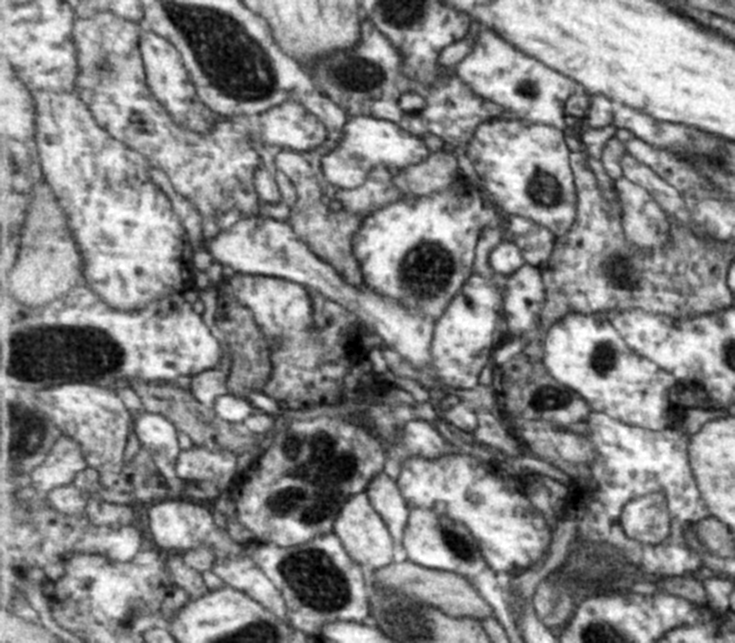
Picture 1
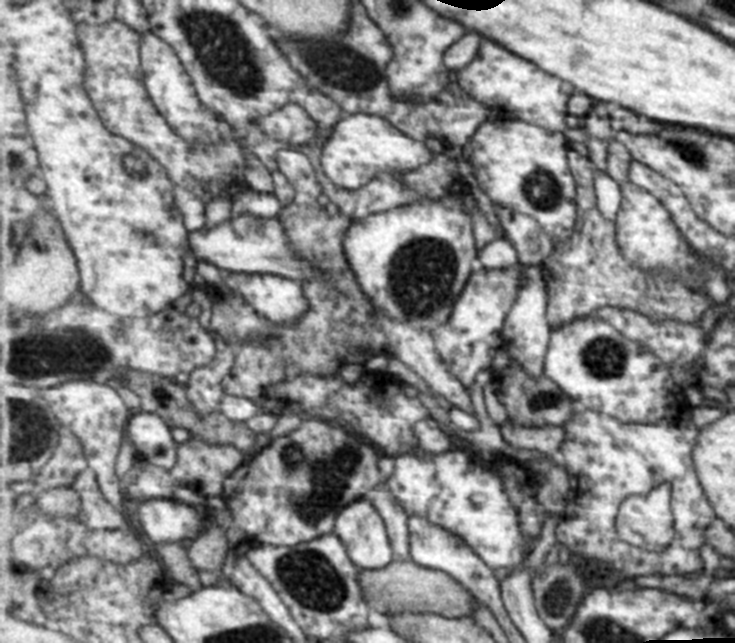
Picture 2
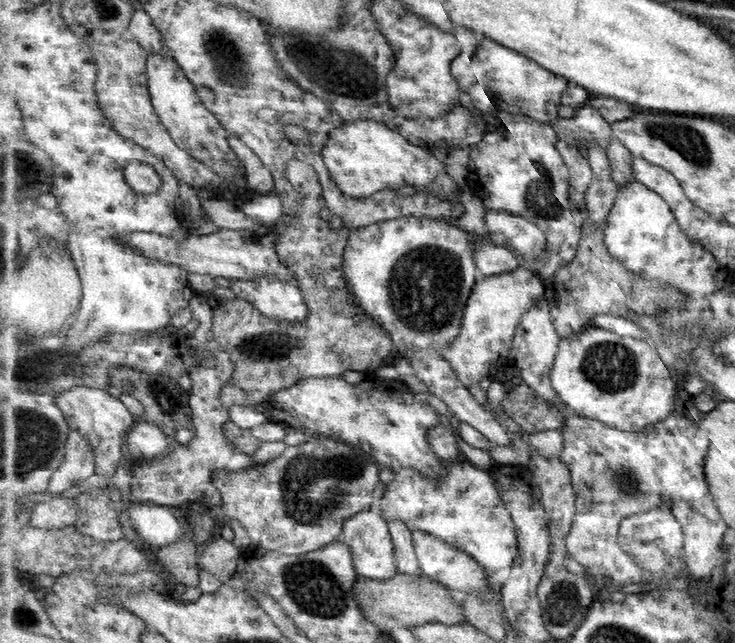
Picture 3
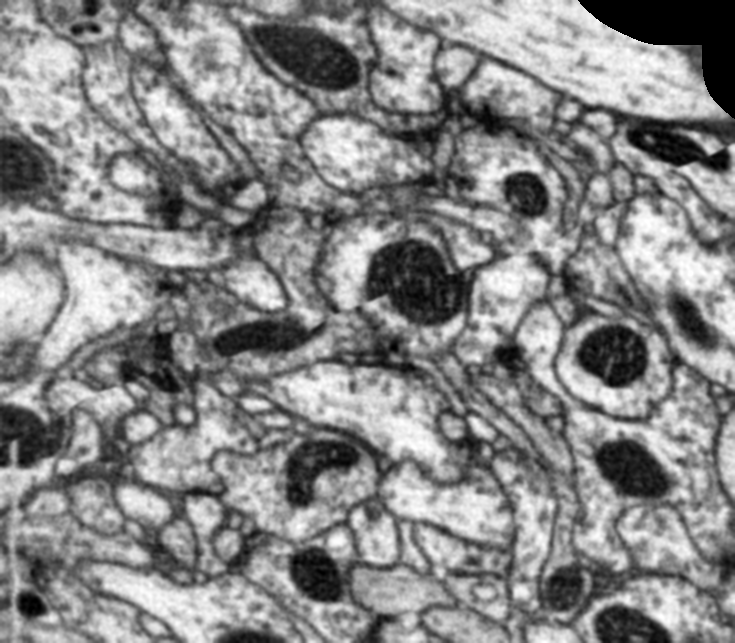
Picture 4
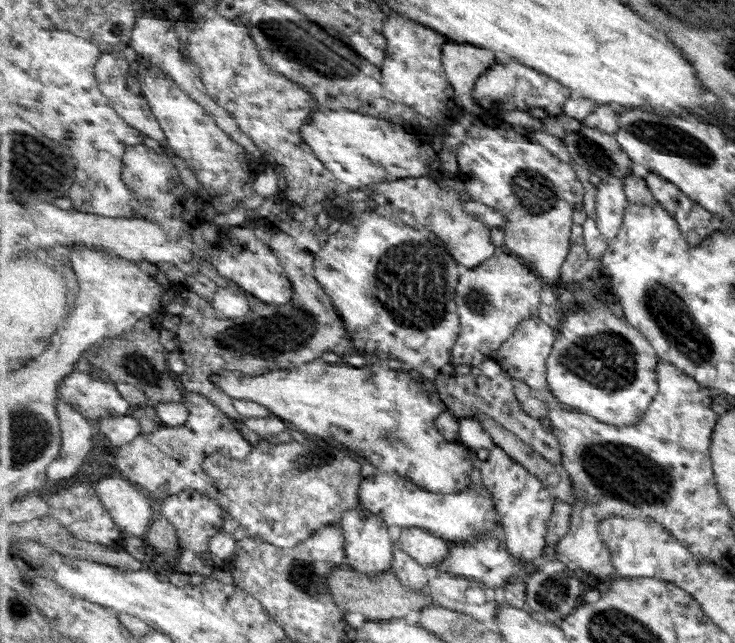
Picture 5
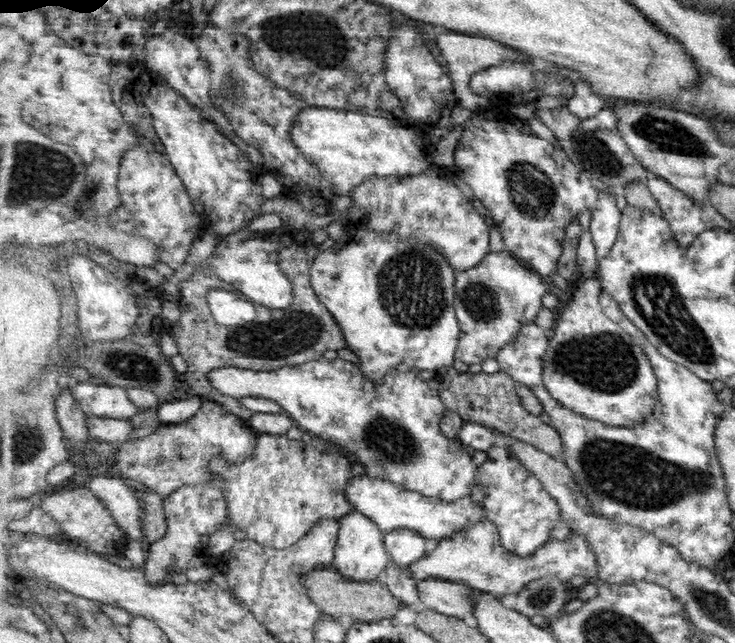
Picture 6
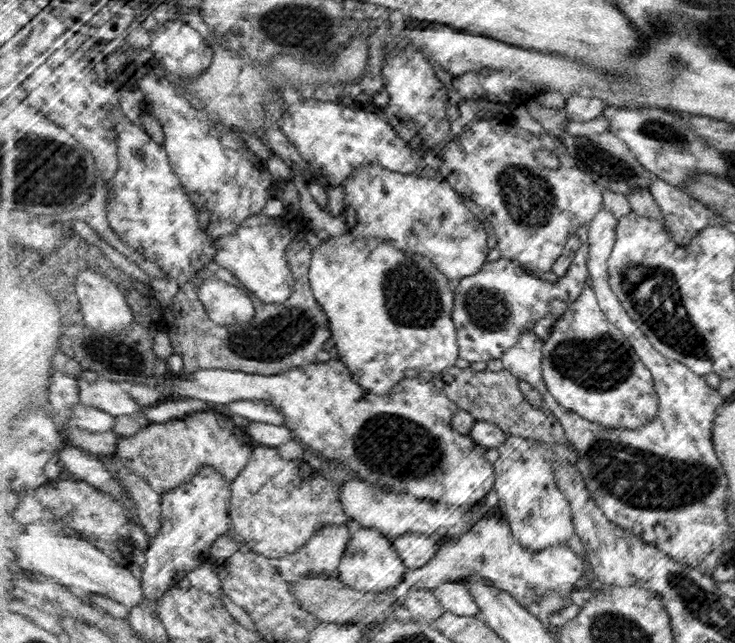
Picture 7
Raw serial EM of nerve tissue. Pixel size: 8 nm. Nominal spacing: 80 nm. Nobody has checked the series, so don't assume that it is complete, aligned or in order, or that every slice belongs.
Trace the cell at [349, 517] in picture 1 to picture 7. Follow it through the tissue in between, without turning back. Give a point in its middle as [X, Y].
[371, 566]

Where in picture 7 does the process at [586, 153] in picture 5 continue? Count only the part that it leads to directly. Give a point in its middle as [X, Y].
[609, 159]

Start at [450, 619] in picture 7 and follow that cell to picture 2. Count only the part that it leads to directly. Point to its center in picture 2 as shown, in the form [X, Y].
[464, 639]

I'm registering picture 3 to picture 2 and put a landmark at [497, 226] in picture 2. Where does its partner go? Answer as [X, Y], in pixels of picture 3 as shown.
[503, 235]

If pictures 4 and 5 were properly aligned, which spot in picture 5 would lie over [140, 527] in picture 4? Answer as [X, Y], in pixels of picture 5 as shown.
[130, 531]

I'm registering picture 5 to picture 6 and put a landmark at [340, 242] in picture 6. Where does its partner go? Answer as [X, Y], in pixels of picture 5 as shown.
[339, 233]

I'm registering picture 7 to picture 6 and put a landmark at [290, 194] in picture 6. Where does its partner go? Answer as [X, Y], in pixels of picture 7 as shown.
[291, 182]

